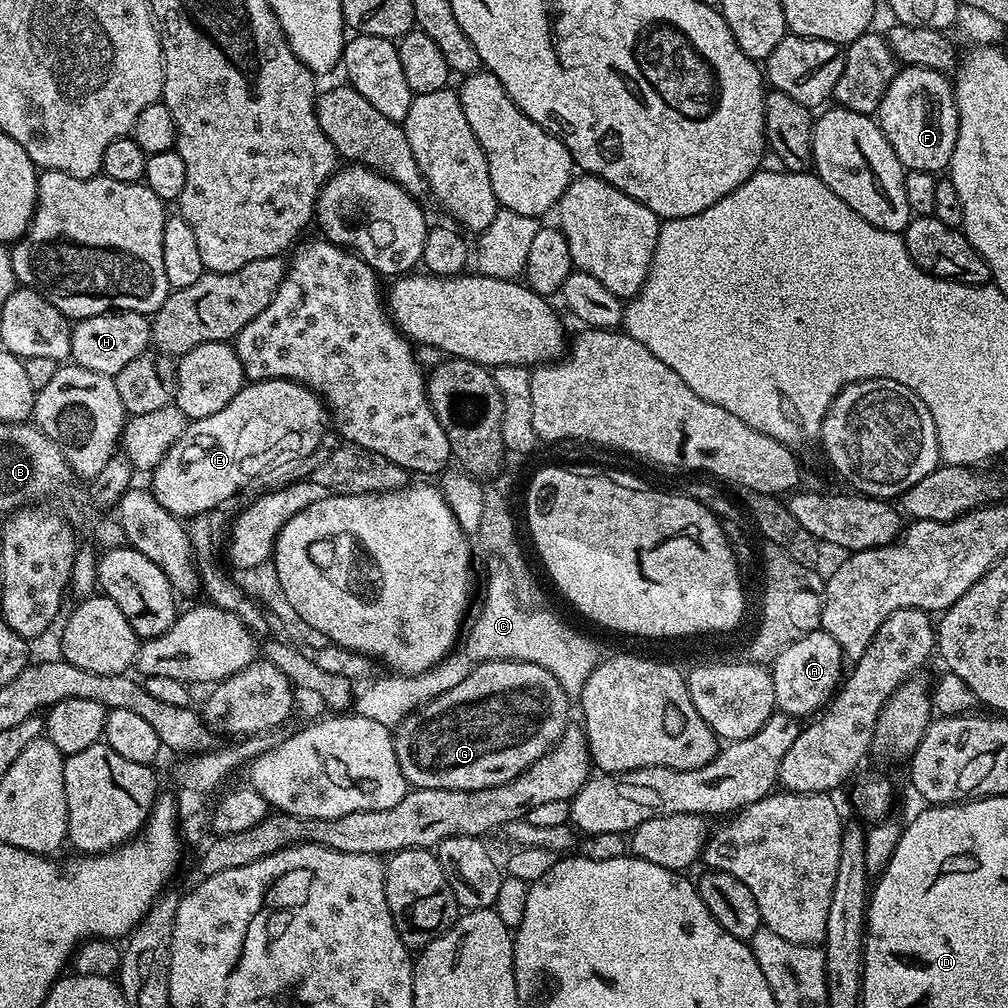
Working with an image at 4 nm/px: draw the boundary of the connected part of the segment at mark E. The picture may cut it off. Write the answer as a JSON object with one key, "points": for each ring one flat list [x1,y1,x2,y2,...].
{"points":[[257,380,255,382,245,383,244,388,238,394,234,394,234,398,226,406,222,406,222,410,218,410,218,414,210,414,210,418,202,418,189,423,187,430,182,434,182,438,178,438,178,442,174,442,174,446,170,446,170,450,158,462,156,468,151,469,152,484,150,491,154,498,179,518,191,518,204,513,211,513,216,510,220,503,226,498,230,498,235,492,239,491,244,484,250,482,258,474,262,474,267,468,274,467,278,463,290,462,291,459,300,459,303,456,309,456,317,451,318,446,324,440,324,416,326,420,326,405,317,396,312,389,307,388,304,384,299,384,296,380]]}

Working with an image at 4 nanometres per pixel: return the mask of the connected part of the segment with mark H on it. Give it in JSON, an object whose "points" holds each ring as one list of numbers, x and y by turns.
{"points":[[114,312,91,316,72,324,70,338,71,363,86,370,98,370,98,374,116,377,118,370,126,366,138,354,149,351,152,344,152,321,143,312]]}

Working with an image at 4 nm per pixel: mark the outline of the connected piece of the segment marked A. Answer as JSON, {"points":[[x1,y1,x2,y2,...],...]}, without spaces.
{"points":[[817,630,798,638,798,642,790,642,790,646,786,646,782,654,778,654,770,671,777,709,787,716,812,718,831,701,845,679,846,657,838,642,830,638,828,632]]}

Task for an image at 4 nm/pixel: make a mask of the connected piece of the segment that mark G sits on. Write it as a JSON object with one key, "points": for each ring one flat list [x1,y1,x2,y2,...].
{"points":[[485,659,470,675,462,678,454,690,438,694,438,698,423,704,399,724,394,736,398,766,412,788,469,792,502,786,518,778,518,774,522,774,560,741,560,735,570,724,568,704,570,698,550,670,521,660]]}

